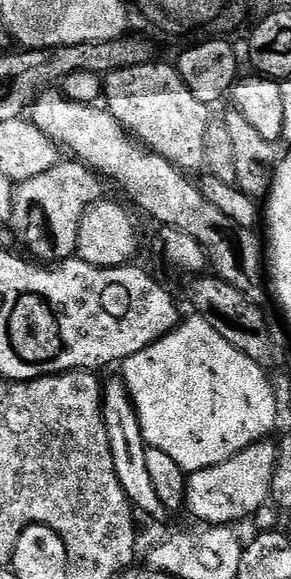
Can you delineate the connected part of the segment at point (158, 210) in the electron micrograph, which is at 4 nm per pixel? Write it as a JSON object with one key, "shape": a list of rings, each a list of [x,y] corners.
{"shape":[[[44,89],[35,96],[29,108],[29,122],[62,148],[67,150],[68,147],[78,162],[106,180],[112,179],[149,218],[156,219],[163,227],[181,229],[181,233],[193,237],[193,241],[205,249],[210,270],[218,278],[233,285],[233,289],[241,289],[249,301],[260,305],[268,302],[264,240],[260,236],[258,239],[254,230],[241,228],[225,217],[203,196],[200,186],[196,182],[190,183],[187,180],[190,178],[165,157],[137,145],[110,111],[99,105],[73,101],[62,90]]]}

